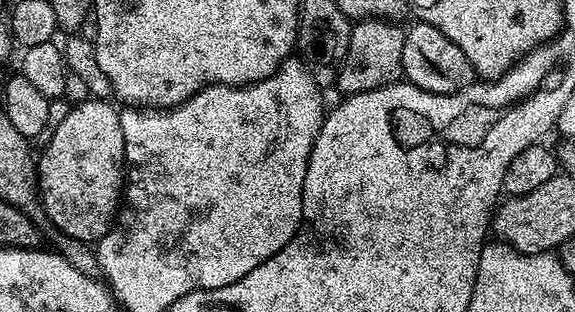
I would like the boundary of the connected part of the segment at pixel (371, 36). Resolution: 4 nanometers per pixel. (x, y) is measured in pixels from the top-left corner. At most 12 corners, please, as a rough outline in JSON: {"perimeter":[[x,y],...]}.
{"perimeter":[[350,27],[337,72],[342,97],[398,83],[406,29]]}

